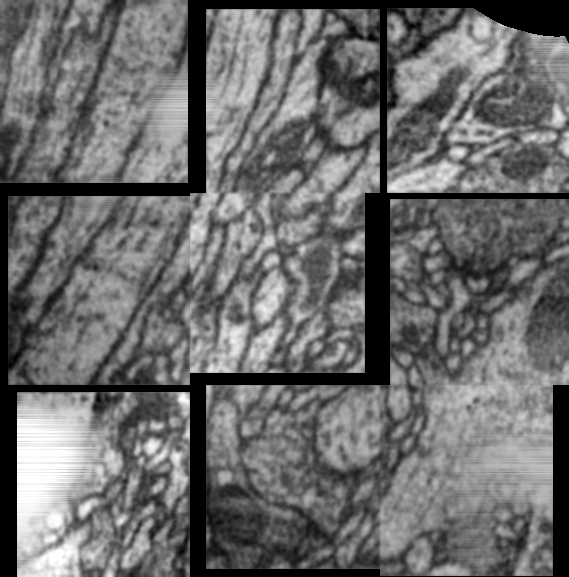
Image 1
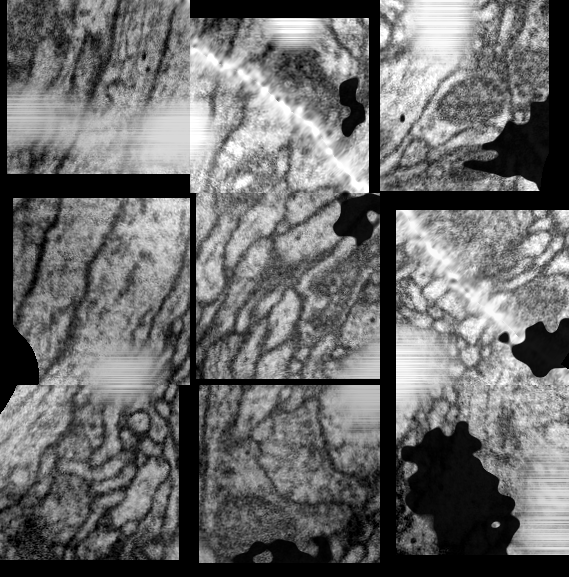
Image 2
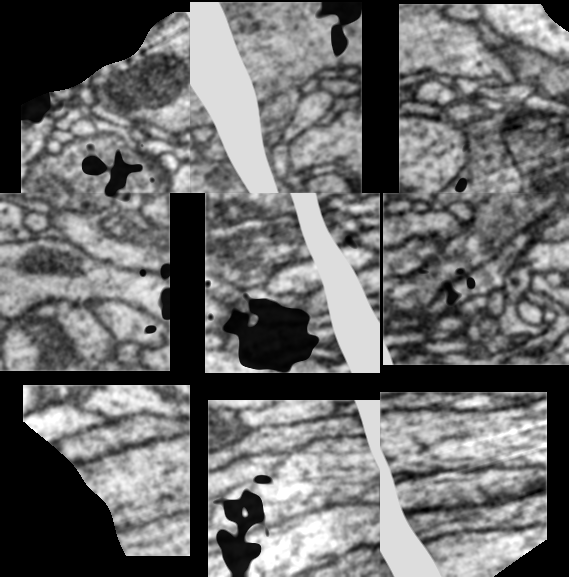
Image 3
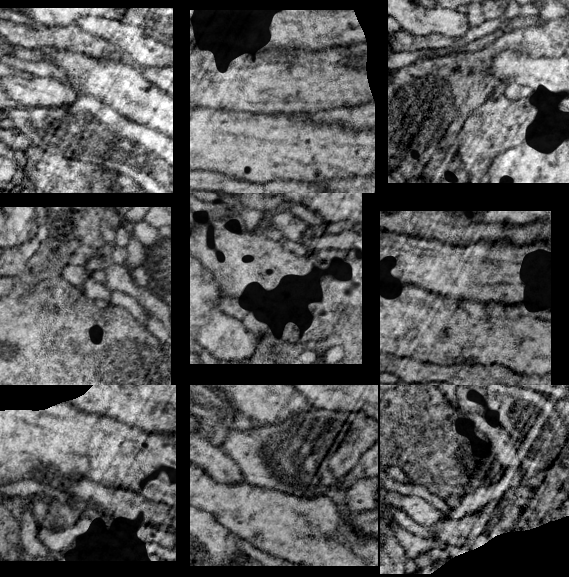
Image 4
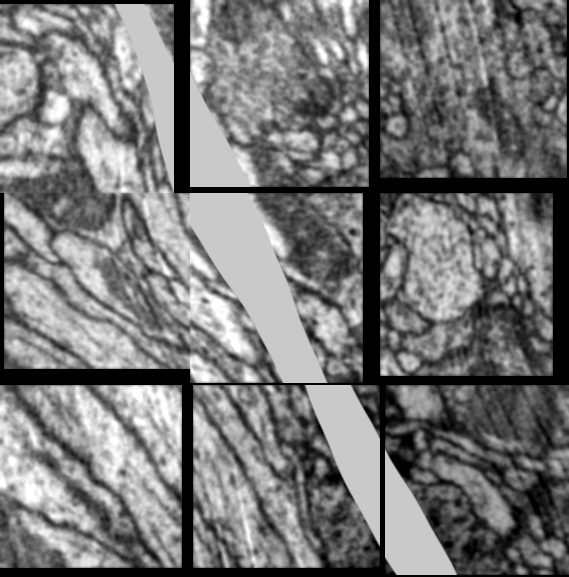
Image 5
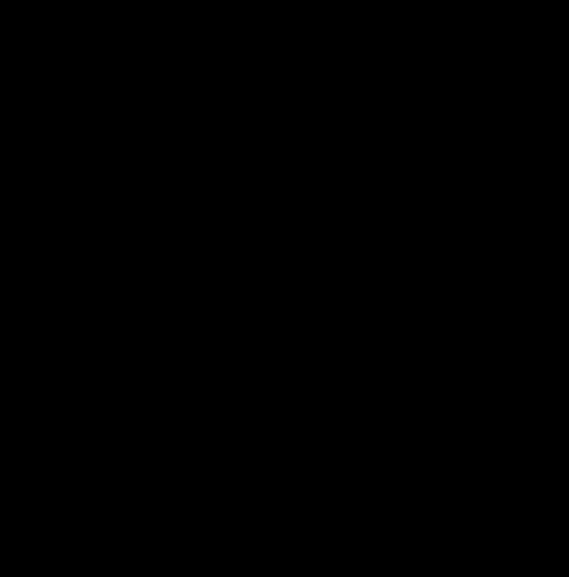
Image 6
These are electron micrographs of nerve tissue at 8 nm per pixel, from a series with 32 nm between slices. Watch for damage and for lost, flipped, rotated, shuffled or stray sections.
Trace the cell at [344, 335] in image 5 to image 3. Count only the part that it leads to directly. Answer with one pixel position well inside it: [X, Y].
[303, 277]

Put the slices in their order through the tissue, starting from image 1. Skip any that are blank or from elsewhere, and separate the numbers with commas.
1, 3, 2, 4, 5

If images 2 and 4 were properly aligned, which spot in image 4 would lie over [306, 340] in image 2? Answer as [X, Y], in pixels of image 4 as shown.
[26, 123]

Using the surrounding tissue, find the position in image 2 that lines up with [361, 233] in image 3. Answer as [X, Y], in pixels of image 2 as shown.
[301, 339]

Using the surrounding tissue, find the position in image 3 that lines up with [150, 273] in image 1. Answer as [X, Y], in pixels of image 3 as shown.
[343, 445]

